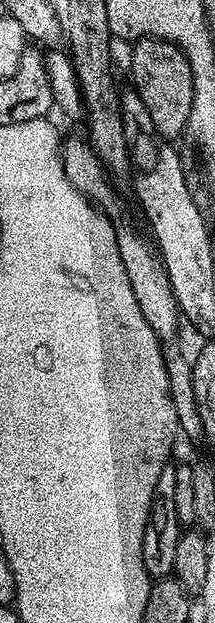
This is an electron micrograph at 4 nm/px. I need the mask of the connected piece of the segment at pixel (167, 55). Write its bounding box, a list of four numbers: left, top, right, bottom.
[132,36,193,142]

